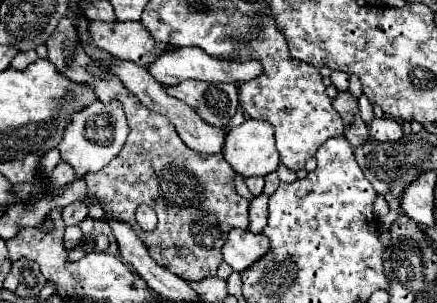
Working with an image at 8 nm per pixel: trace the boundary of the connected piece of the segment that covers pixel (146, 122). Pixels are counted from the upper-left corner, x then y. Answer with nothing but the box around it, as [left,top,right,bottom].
[45,16,249,280]

